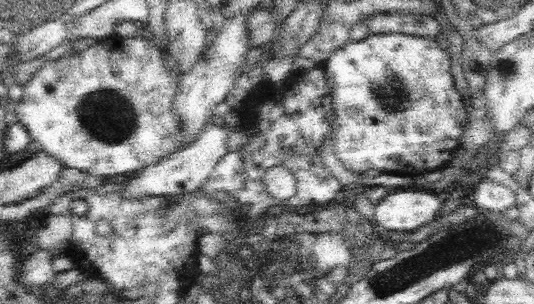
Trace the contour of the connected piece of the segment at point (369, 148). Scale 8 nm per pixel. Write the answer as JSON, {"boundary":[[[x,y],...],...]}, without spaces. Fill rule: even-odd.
{"boundary":[[[383,32],[382,34],[369,34],[366,38],[347,42],[342,48],[338,48],[327,59],[323,65],[328,79],[329,91],[333,98],[334,121],[332,123],[331,138],[333,141],[334,153],[337,159],[352,173],[366,175],[369,171],[377,171],[377,173],[393,173],[399,175],[421,175],[425,173],[440,170],[443,166],[453,158],[453,151],[460,145],[460,137],[463,135],[464,129],[468,122],[467,110],[461,94],[455,86],[455,79],[451,74],[449,50],[439,48],[435,39],[425,39],[415,35],[398,34],[397,32]]]}

